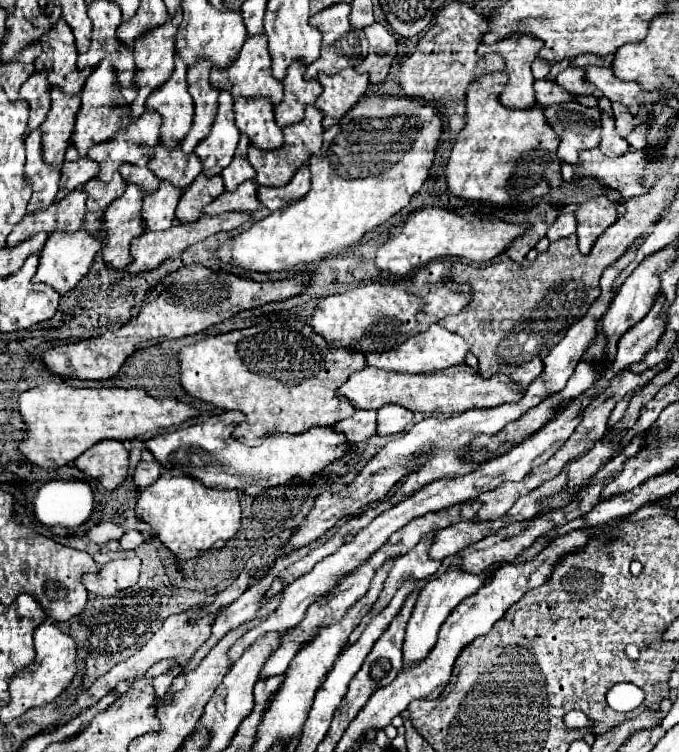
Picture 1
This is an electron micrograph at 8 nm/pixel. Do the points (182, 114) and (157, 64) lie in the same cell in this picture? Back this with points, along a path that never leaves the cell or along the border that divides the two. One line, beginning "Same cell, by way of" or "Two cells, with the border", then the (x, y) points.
Two cells, with the border (147, 109), (145, 103), (153, 89), (156, 89), (157, 85), (164, 84), (173, 74), (175, 55), (177, 53)

